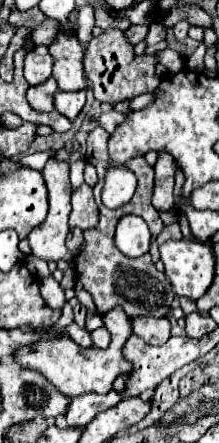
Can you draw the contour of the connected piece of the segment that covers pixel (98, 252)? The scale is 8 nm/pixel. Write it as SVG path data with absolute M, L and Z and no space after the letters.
M100 125L88 135L88 161L94 163L98 174L98 183L94 185L94 197L96 197L96 203L98 203L98 209L100 209L100 223L98 227L94 229L88 229L84 231L84 237L86 237L86 249L76 257L76 265L78 265L78 279L82 281L84 289L94 297L94 303L98 307L98 313L106 313L110 311L112 307L120 305L124 307L124 311L130 315L130 317L136 317L136 315L154 315L154 317L162 317L170 311L170 299L174 295L172 291L172 285L168 283L166 275L160 273L152 259L150 259L150 253L148 255L142 255L142 257L126 257L122 255L116 245L114 245L114 227L118 223L118 219L126 213L158 213L154 207L152 207L152 193L154 193L154 167L148 165L148 161L144 157L136 157L129 160L124 165L126 168L133 171L138 177L138 189L134 193L134 199L128 203L128 205L122 205L118 209L108 209L102 205L100 201L100 191L102 191L102 185L104 185L104 171L110 163L108 159L108 151L106 151L106 143L110 139L110 133L106 129L102 129Z

